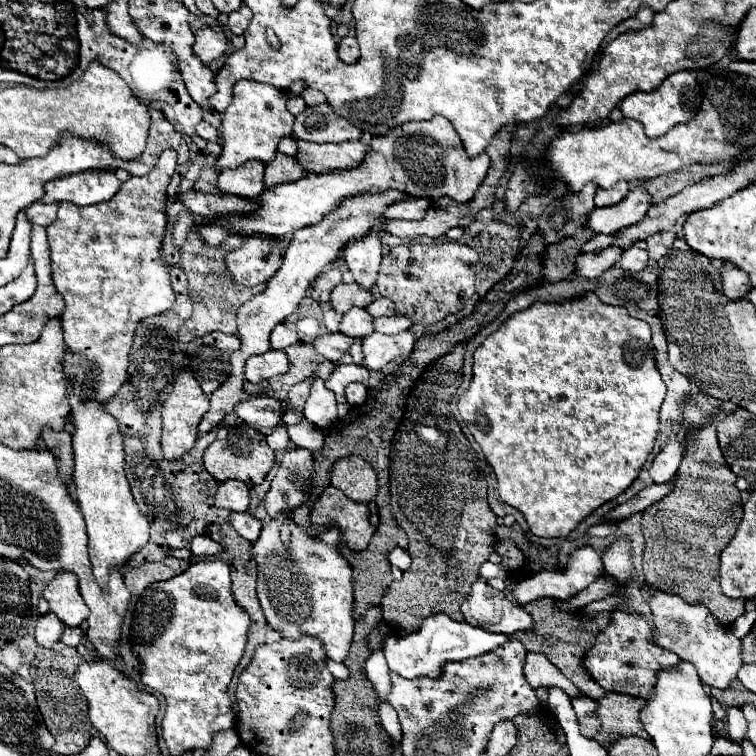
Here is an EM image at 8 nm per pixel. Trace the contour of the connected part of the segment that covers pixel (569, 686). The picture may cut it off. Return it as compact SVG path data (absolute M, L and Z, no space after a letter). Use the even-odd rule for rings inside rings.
M527 654L527 662L525 662L525 678L533 688L541 688L541 686L559 686L563 688L569 696L581 696L579 688L561 672L555 670L555 666L551 666L551 662L547 662L545 654Z

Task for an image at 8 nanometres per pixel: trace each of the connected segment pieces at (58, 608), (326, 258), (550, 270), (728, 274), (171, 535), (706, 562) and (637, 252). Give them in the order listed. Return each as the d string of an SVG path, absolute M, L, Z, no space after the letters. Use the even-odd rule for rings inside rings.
M59 572L45 588L43 598L49 602L51 612L65 626L81 626L87 620L87 604L79 594L79 582L71 572Z
M387 190L387 192L379 192L379 194L359 194L359 196L343 200L337 206L337 210L327 214L319 224L307 226L307 228L297 230L293 234L293 240L289 242L289 246L287 246L287 250L283 254L283 264L277 270L277 274L267 282L265 292L253 296L251 300L247 300L237 310L241 348L235 354L231 354L231 374L227 376L223 386L209 396L211 408L201 418L201 424L199 424L201 432L209 432L229 412L233 412L235 404L241 402L241 398L243 398L243 366L245 366L245 360L249 356L253 356L253 354L263 354L263 352L267 352L271 348L269 346L271 330L277 324L285 322L289 318L289 314L293 314L297 310L301 300L307 296L307 290L309 290L311 282L327 268L327 264L331 264L337 258L337 252L341 252L347 242L367 234L367 230L373 230L375 224L379 222L379 218L385 214L387 206L391 206L393 202L411 200L411 198L415 198L415 196L411 196L407 192L401 192L401 190Z
M587 226L579 230L579 234L571 238L563 238L555 246L549 246L545 252L545 266L543 266L543 282L557 282L567 280L575 272L575 258L581 252L581 246L593 238L595 232Z
M733 266L723 268L723 294L731 300L743 298L747 292L751 292L749 284L749 274L743 274L743 270L735 270Z
M193 520L187 526L179 526L179 528L167 530L165 538L167 538L167 544L171 548L189 548L191 538L197 536L197 534L205 534L205 522L203 520Z
M713 422L695 428L687 438L683 462L673 478L673 490L643 512L641 528L645 536L643 572L651 588L677 594L687 602L705 604L719 618L721 626L731 626L745 612L745 600L727 598L719 584L719 554L731 542L741 516L741 492L735 486L735 472L727 466Z
M629 246L627 250L623 250L623 256L619 260L619 268L629 270L629 272L639 272L647 266L647 250L641 250L637 246Z

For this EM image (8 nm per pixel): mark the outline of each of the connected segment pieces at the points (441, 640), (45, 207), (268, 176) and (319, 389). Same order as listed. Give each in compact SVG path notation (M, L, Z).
M435 614L435 616L427 616L421 624L421 628L413 634L407 634L403 638L399 636L389 636L381 632L379 628L373 628L367 636L369 642L369 652L377 652L383 644L383 652L385 658L389 662L389 668L397 674L401 674L403 678L441 678L441 670L443 666L449 662L463 662L467 658L475 658L479 654L485 654L489 650L495 650L497 646L505 644L509 640L509 634L495 634L495 632L487 632L481 628L473 628L467 622L455 622L451 620L447 614Z
M57 202L53 204L29 204L27 206L27 218L31 224L39 224L39 226L49 226L51 222L55 222L55 214L57 214Z
M277 154L275 160L265 164L265 186L277 186L277 184L285 184L285 182L295 182L299 178L303 178L307 172L295 162L293 156L287 154Z
M315 378L315 382L311 384L311 396L307 398L303 416L319 428L331 426L337 418L335 394L331 394L331 390L325 388L325 382L321 378Z

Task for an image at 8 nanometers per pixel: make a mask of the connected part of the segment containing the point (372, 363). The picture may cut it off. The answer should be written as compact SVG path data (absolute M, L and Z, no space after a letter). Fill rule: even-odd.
M373 332L363 338L363 366L367 370L381 372L389 362L407 356L413 350L413 334L401 332L397 336L387 336L381 332Z

